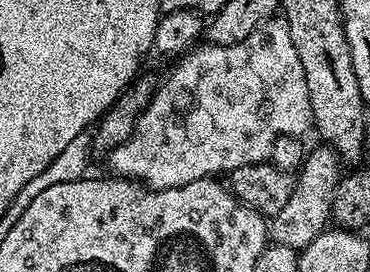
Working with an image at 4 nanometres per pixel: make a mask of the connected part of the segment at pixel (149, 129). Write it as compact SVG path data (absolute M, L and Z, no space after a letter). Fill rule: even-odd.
M274 18L265 24L260 24L243 42L232 44L231 46L197 46L188 54L182 55L176 61L173 73L165 81L158 83L153 90L151 102L141 111L141 117L135 122L135 130L127 138L127 142L120 144L108 153L109 168L114 177L127 180L136 180L145 185L146 188L174 188L175 186L187 186L187 182L204 180L206 178L217 178L222 174L234 172L236 168L242 168L248 164L263 164L269 160L269 151L275 142L275 138L280 136L304 137L305 131L313 128L313 115L311 114L311 102L309 101L309 91L307 90L307 78L303 78L303 62L299 62L299 54L295 50L295 42L291 42L289 28L284 19Z

